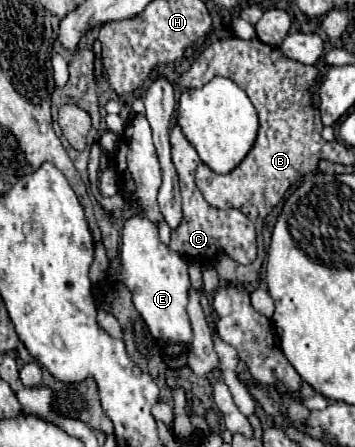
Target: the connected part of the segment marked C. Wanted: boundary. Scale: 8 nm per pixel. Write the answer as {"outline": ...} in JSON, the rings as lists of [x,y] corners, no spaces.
{"outline":[[[174,127],[170,131],[170,145],[172,145],[172,163],[176,167],[178,179],[180,179],[180,197],[182,197],[182,223],[172,229],[168,249],[182,255],[186,261],[198,263],[198,265],[210,265],[218,253],[226,253],[236,263],[248,265],[256,259],[256,233],[252,221],[238,209],[216,209],[210,207],[202,193],[196,187],[194,173],[200,161],[196,149],[190,145],[190,141],[182,135],[180,127]]]}

